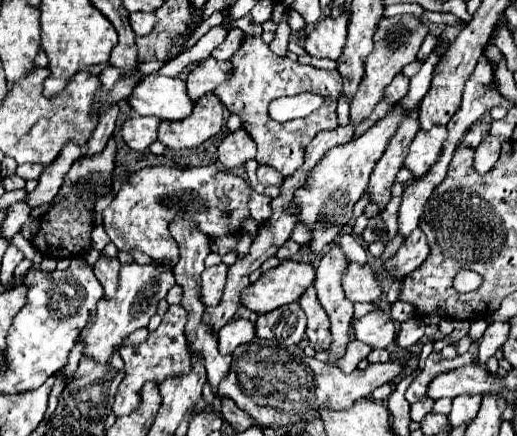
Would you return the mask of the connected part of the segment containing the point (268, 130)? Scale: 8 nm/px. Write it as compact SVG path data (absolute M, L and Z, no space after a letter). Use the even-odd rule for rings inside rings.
M249 37L243 41L241 49L231 57L233 63L233 75L227 83L217 87L215 95L221 99L221 103L235 115L241 117L243 129L249 131L253 141L257 143L257 161L261 165L269 165L277 169L283 177L291 175L305 159L305 147L313 141L313 137L323 131L325 127L337 127L337 113L335 113L335 101L341 95L341 75L337 75L337 69L317 69L313 65L301 65L299 61L293 61L289 57L275 55L269 45L263 43L261 37ZM297 93L317 93L323 95L327 101L321 109L317 109L313 115L305 119L293 119L287 123L277 123L269 117L267 107L273 99L285 97L285 95L297 95Z

